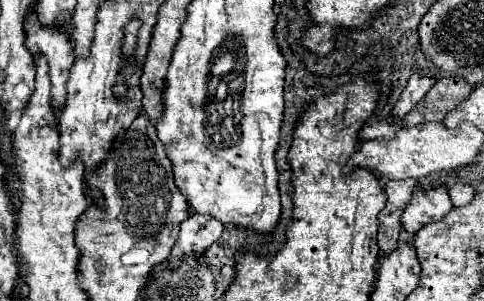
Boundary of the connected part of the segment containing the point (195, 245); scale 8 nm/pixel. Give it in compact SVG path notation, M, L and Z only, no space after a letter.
M200 214L190 216L188 220L182 222L180 236L168 260L172 260L174 264L180 264L184 254L194 254L194 252L202 254L222 234L222 230L224 226L218 224L214 218L200 216Z

